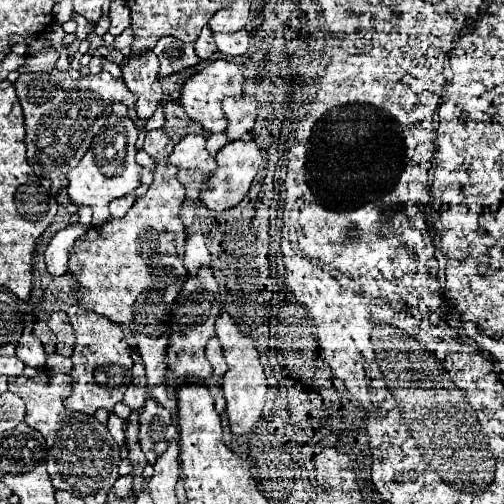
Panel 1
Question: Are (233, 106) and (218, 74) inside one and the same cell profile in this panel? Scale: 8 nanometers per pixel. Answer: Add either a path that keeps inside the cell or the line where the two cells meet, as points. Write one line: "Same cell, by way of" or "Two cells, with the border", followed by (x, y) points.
Two cells, with the border (225, 133), (228, 128), (228, 118), (226, 117), (226, 114), (223, 110), (223, 102), (229, 97)

